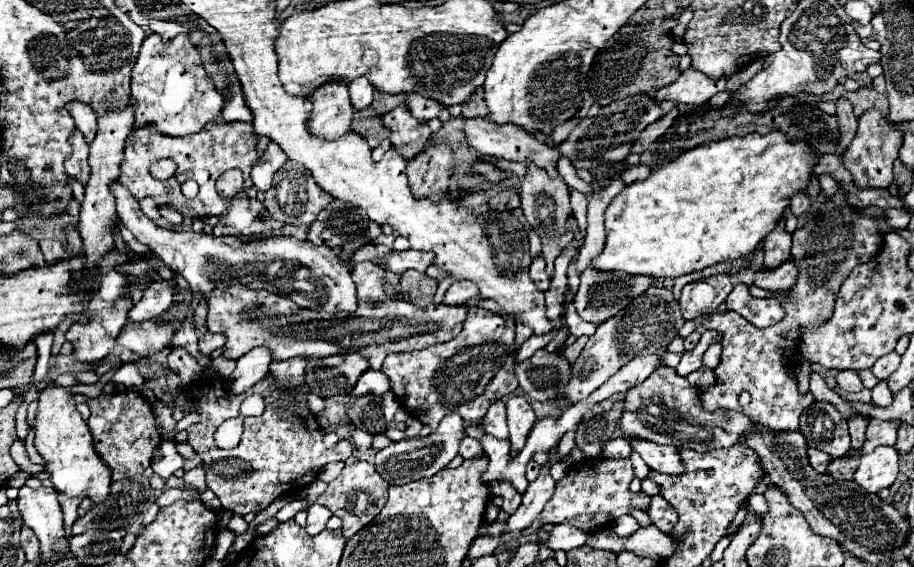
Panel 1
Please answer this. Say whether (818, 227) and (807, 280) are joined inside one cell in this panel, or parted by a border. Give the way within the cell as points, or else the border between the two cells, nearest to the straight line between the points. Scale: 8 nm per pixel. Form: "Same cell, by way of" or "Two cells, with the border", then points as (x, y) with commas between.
Same cell, by way of (823, 258)

